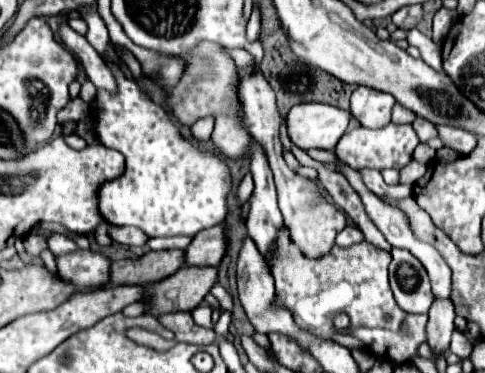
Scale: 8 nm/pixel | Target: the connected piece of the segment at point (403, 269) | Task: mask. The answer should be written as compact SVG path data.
M392 248L390 288L398 306L408 314L426 314L434 302L428 274L408 250Z

